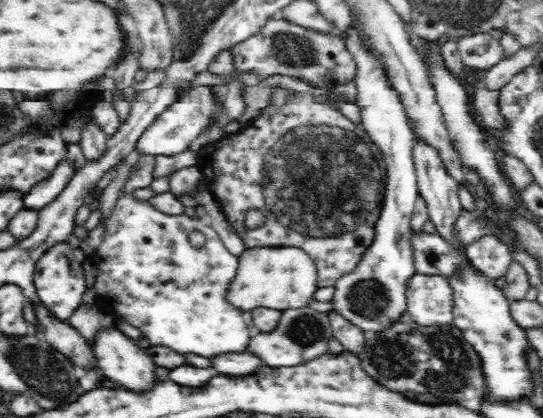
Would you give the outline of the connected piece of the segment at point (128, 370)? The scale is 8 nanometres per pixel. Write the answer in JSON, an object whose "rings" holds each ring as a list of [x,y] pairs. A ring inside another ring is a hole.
{"rings":[[[108,327],[100,331],[95,339],[91,342],[93,347],[96,366],[100,372],[104,375],[104,379],[112,382],[114,386],[118,388],[124,388],[130,390],[133,393],[146,393],[147,390],[152,390],[153,386],[160,382],[158,375],[159,367],[152,361],[152,358],[144,352],[143,348],[140,348],[128,335],[122,334],[116,327]]]}

